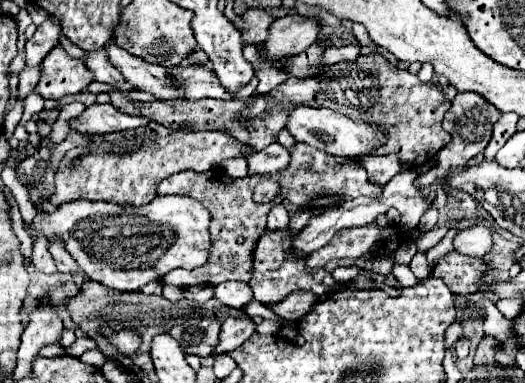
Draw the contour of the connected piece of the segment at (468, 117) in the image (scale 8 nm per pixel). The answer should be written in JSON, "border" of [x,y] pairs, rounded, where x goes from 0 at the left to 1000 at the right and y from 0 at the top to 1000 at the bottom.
{"border":[[[876,240],[861,261],[857,287],[850,292],[842,313],[842,334],[861,355],[861,366],[834,397],[834,439],[821,439],[813,452],[794,460],[789,483],[794,488],[813,486],[819,480],[846,480],[851,449],[861,433],[888,433],[910,397],[918,397],[933,360],[937,360],[937,329],[949,319],[952,292],[930,272],[930,261],[914,256],[903,240]]]}

